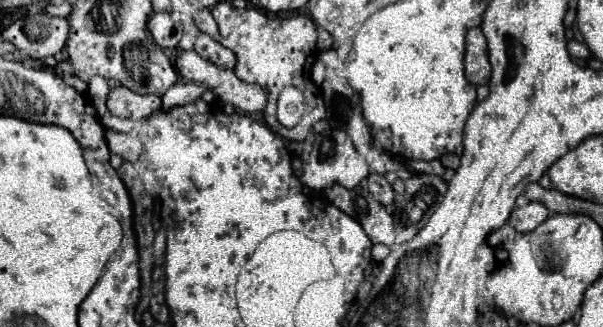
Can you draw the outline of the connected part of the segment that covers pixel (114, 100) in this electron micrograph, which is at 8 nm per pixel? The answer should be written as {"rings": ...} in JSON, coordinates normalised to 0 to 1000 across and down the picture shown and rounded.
{"rings":[[[204,257],[184,269],[184,281],[181,281],[181,336],[194,355],[231,367],[231,361],[244,361],[244,355],[257,349],[264,336],[264,324],[267,324],[264,294],[254,294],[254,287],[234,294],[227,281],[221,281],[217,269],[207,269]]]}

